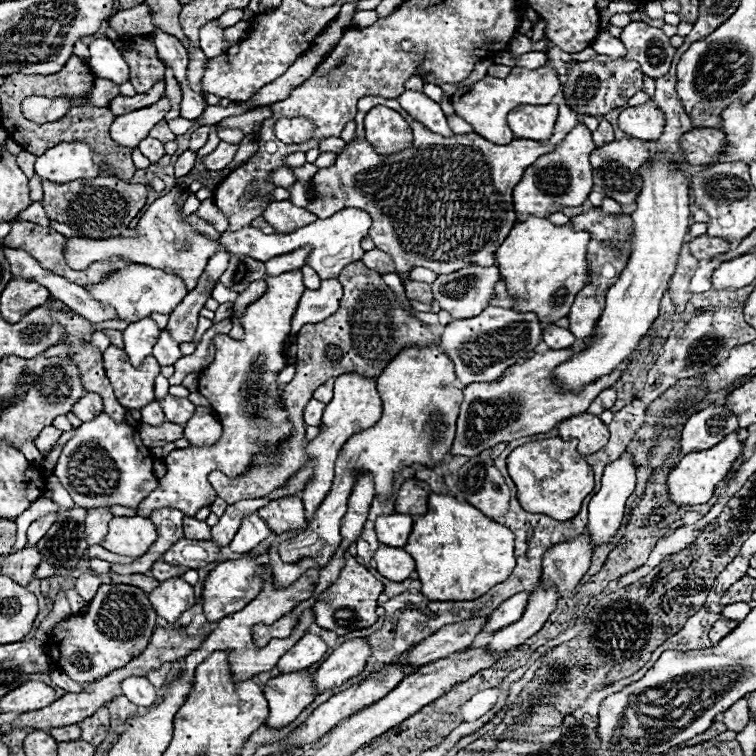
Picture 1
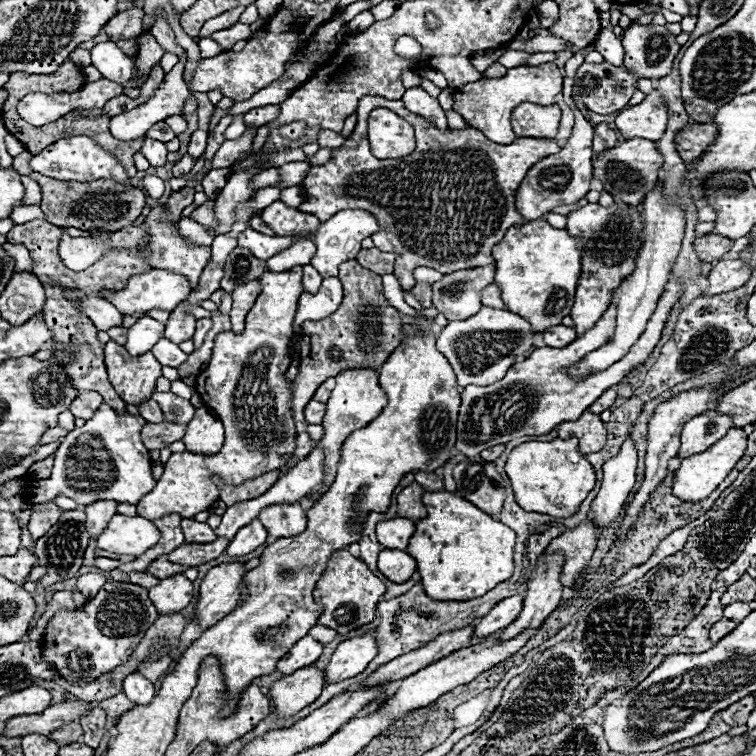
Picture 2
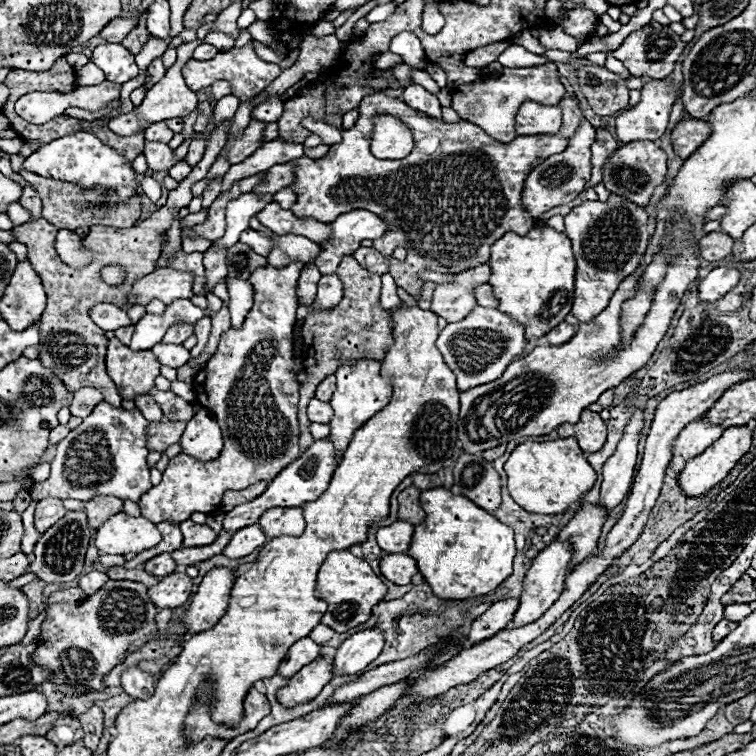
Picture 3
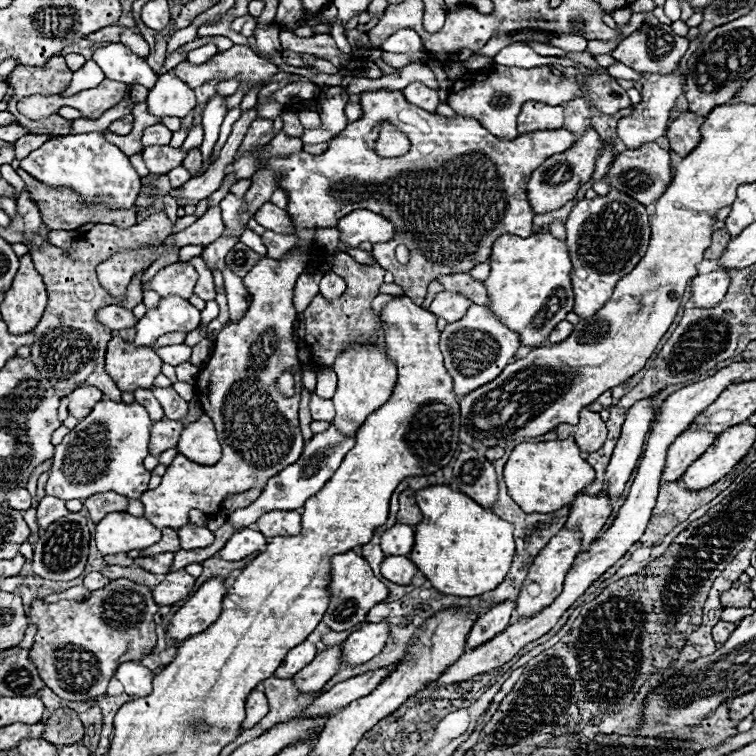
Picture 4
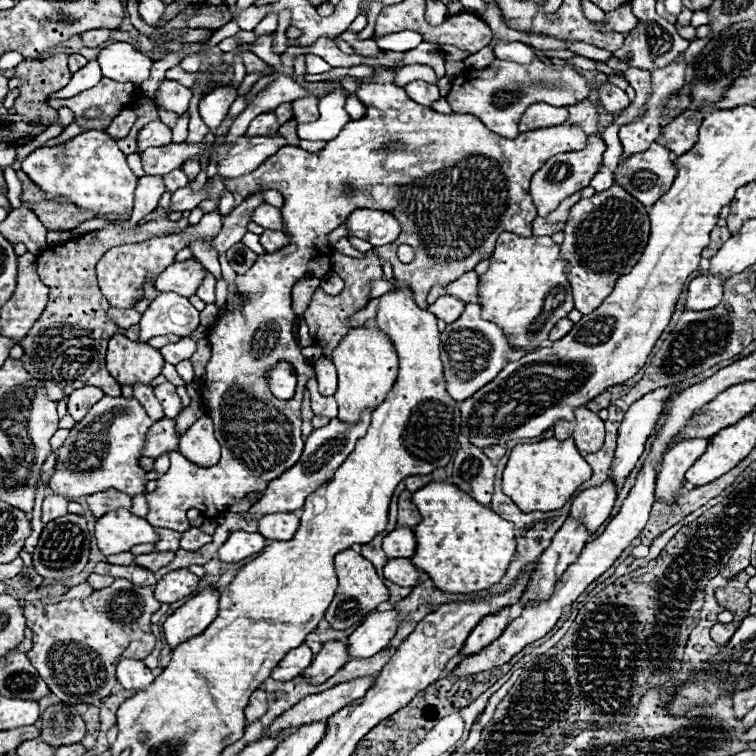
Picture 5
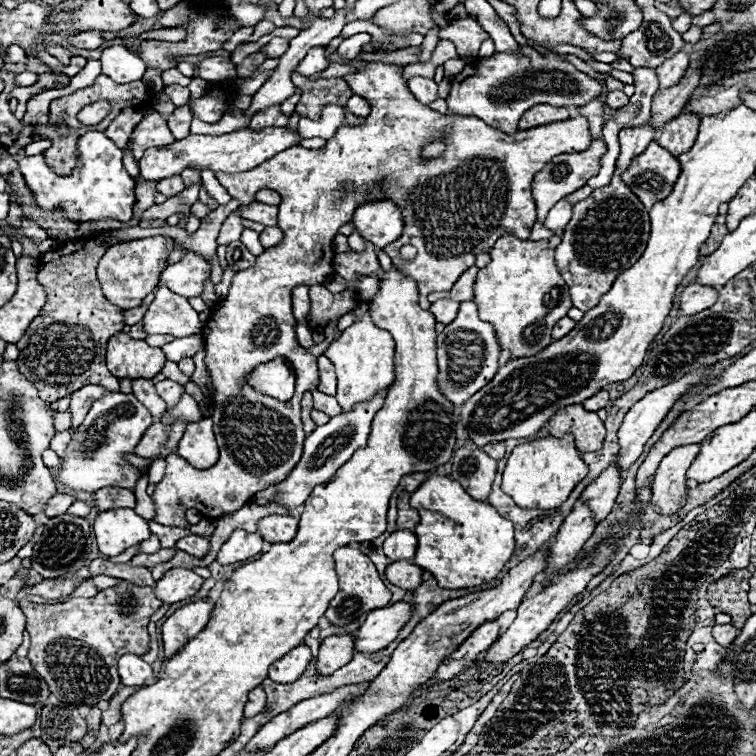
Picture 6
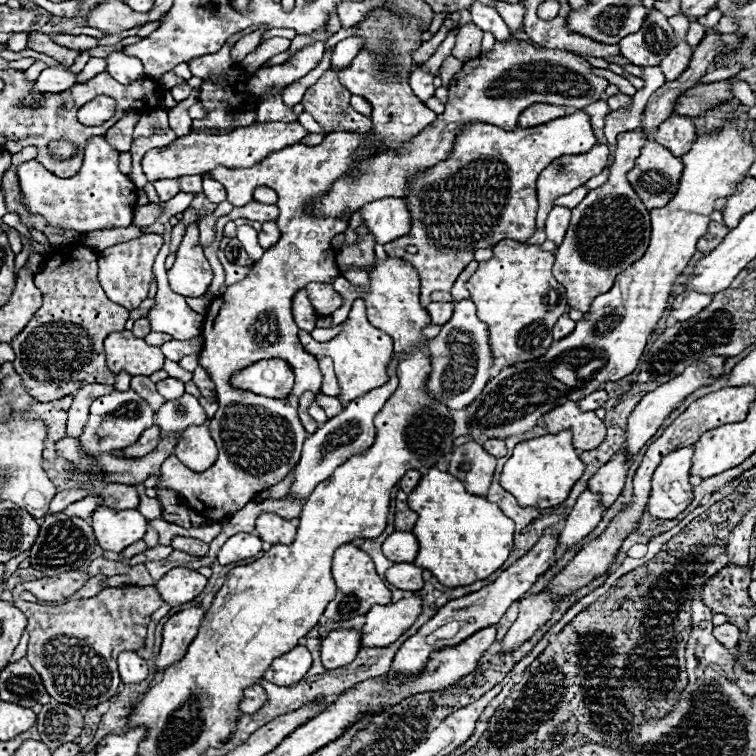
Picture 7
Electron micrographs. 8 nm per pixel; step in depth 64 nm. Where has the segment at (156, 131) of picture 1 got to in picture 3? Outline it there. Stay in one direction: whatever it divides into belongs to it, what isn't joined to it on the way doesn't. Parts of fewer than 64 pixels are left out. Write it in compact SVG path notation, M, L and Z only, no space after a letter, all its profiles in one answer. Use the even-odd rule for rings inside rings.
M154 122L144 130L144 138L146 142L170 142L174 136L174 132L164 124L164 122Z

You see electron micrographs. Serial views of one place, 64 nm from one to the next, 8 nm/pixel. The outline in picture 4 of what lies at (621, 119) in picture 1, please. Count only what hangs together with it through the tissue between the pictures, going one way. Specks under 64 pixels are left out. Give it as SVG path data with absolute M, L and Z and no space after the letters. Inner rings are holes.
M674 70L670 74L650 74L644 82L644 90L642 90L642 102L632 110L632 114L624 116L618 122L618 138L626 144L628 150L636 150L640 146L644 146L646 142L654 142L656 138L664 136L666 126L668 126L668 114L676 102L676 98L684 92L684 74L680 70Z

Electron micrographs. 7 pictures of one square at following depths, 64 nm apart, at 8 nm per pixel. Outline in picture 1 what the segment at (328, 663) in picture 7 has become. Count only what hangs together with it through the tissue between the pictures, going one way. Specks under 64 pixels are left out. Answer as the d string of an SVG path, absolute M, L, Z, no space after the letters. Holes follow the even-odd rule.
M308 670L290 672L268 680L264 686L264 696L270 706L266 724L270 728L282 728L290 724L310 702L314 702L314 692L314 674Z

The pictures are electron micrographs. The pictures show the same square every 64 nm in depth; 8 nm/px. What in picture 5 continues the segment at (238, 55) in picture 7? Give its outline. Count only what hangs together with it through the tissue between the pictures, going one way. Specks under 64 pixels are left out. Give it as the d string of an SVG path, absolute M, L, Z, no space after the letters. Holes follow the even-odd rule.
M268 13L262 21L255 27L253 32L256 36L270 34L276 31L278 26L278 14Z

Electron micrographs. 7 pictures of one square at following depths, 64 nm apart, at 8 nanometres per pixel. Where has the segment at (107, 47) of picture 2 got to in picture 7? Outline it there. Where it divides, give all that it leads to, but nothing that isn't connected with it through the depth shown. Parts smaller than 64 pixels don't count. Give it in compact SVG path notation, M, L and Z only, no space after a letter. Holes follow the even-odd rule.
M116 50L116 52L108 54L106 62L108 62L106 70L112 74L112 78L116 78L124 86L128 86L128 84L144 78L142 62L138 58L126 56L122 50Z

